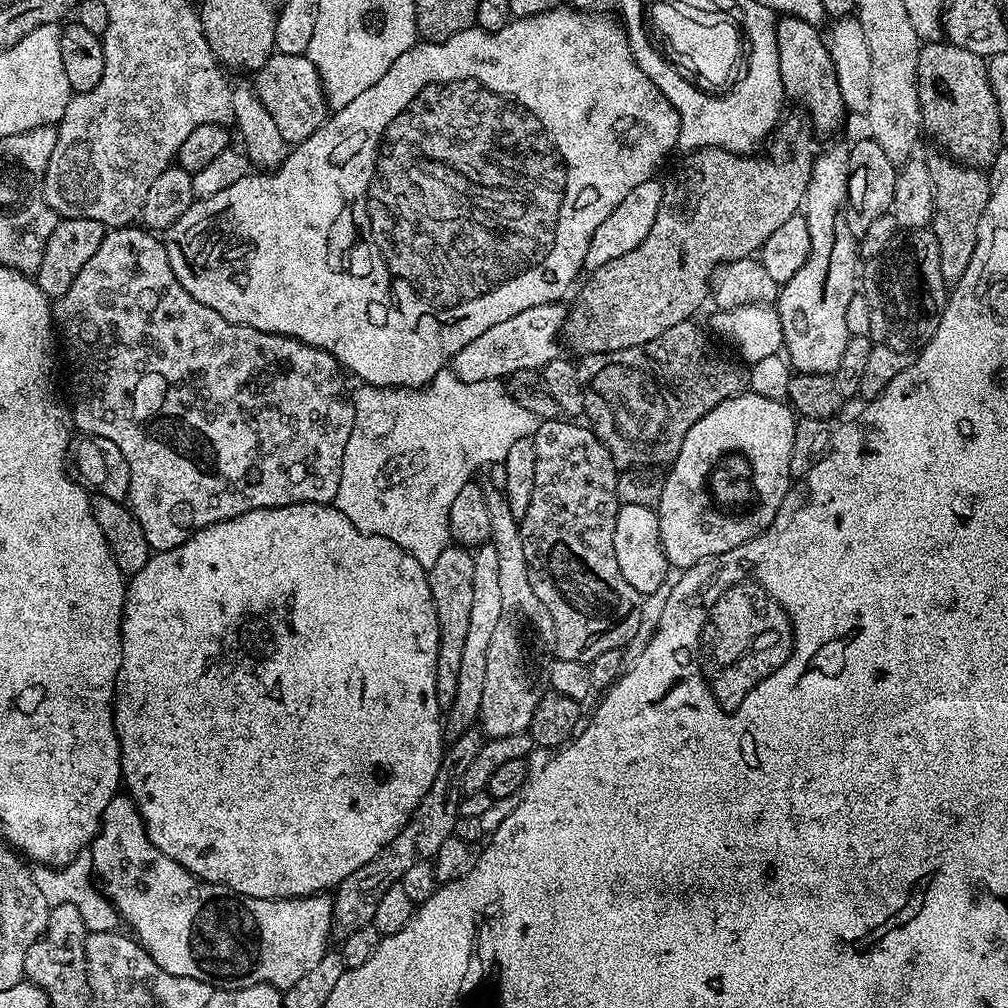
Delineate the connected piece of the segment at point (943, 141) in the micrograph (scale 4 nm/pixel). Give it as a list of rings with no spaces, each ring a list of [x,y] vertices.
[[[928,42],[923,45],[918,54],[918,102],[920,103],[920,118],[922,128],[941,144],[943,151],[952,159],[962,164],[970,164],[974,168],[983,169],[996,156],[996,151],[1002,148],[1000,135],[1002,126],[998,118],[998,102],[994,102],[994,90],[990,86],[988,65],[985,57],[970,54],[970,50],[962,50],[957,44],[947,42]]]

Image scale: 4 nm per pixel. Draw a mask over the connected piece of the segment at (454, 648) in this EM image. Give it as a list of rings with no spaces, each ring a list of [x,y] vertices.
[[[450,546],[442,550],[434,566],[426,571],[440,631],[436,693],[438,706],[446,710],[454,702],[454,690],[458,690],[458,669],[462,666],[462,650],[466,647],[466,634],[470,627],[470,610],[474,607],[474,555],[467,548]]]

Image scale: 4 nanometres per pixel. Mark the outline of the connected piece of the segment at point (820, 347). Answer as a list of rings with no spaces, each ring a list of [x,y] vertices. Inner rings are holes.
[[[836,144],[813,159],[810,186],[802,205],[810,232],[810,254],[806,254],[802,270],[798,270],[798,274],[794,274],[794,278],[790,278],[790,282],[779,289],[774,301],[782,322],[786,360],[796,372],[832,376],[838,370],[838,362],[842,362],[842,354],[846,351],[849,337],[846,330],[846,310],[850,307],[850,298],[858,294],[858,240],[848,225],[848,154],[847,147]]]

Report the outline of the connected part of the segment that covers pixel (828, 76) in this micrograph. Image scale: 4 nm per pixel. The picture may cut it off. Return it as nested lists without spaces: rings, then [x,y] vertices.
[[[780,16],[776,22],[776,41],[778,42],[778,70],[782,74],[784,95],[789,101],[800,100],[805,108],[807,119],[817,133],[828,136],[836,132],[844,124],[846,109],[842,100],[842,93],[838,86],[838,75],[835,74],[834,62],[831,60],[831,50],[825,37],[820,37],[821,29],[815,24],[806,22],[797,16]]]

